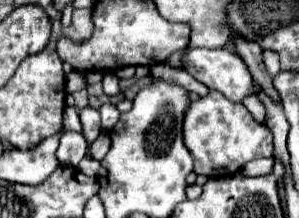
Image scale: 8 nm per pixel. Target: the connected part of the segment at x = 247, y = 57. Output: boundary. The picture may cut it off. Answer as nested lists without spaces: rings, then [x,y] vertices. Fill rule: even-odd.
[[[235,33],[231,35],[231,41],[235,43],[235,49],[237,49],[237,55],[245,61],[245,65],[249,67],[253,79],[259,83],[259,87],[273,99],[273,101],[279,101],[279,95],[271,83],[271,75],[267,73],[265,65],[263,65],[263,57],[261,57],[261,45],[259,43],[251,43],[247,39],[243,39],[243,35]]]

